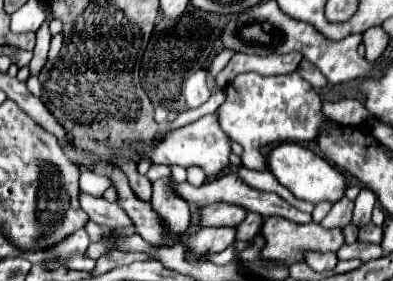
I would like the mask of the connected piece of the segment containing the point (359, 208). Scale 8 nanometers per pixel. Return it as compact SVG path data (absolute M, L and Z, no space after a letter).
M362 189L362 201L357 198L354 201L352 222L356 226L362 227L370 223L374 203L376 203L376 195L370 189Z

